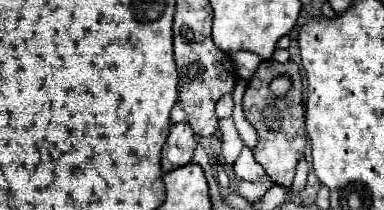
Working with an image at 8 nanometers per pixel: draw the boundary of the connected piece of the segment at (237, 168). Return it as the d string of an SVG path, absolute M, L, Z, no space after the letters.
M248 147L242 149L240 157L236 159L234 163L234 173L240 177L240 179L246 179L246 181L254 181L254 183L260 183L262 179L266 179L266 171L254 161L254 155Z

